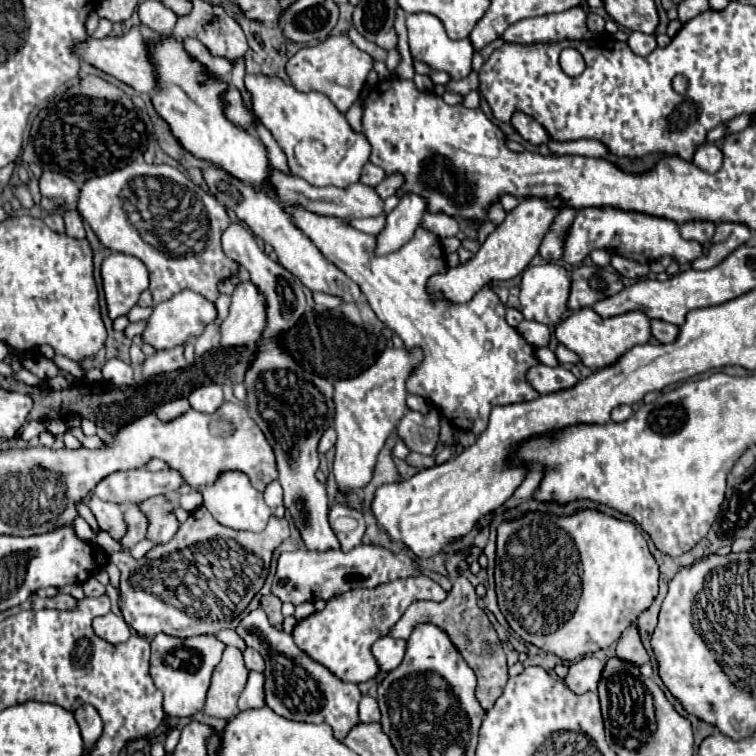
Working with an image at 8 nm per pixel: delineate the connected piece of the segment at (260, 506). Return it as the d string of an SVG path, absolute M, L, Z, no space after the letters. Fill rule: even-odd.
M223 472L219 476L219 480L209 486L209 488L203 488L201 490L203 494L203 506L211 512L211 516L227 526L227 528L233 528L233 530L251 530L251 532L261 532L269 520L269 516L273 514L273 510L265 504L263 500L263 494L257 492L249 478L243 474L243 472Z

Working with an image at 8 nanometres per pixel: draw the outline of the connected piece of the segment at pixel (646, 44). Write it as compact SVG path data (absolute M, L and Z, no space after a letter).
M631 32L627 44L629 44L629 48L631 48L637 56L647 56L649 52L653 52L653 50L657 48L655 36L643 34L643 32Z

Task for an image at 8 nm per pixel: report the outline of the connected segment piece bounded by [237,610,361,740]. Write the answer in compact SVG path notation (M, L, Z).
M255 610L247 614L237 628L237 634L247 642L247 646L259 650L261 656L265 656L265 700L273 712L297 722L325 722L333 728L333 734L339 740L343 740L359 722L357 706L361 700L361 692L357 684L339 680L325 666L309 658L293 642L291 634L279 632L269 624L265 612Z

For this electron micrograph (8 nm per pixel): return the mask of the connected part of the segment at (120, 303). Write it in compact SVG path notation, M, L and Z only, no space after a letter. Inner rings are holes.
M113 252L101 264L103 292L109 318L125 316L139 300L139 294L149 288L149 272L145 264L129 254Z

